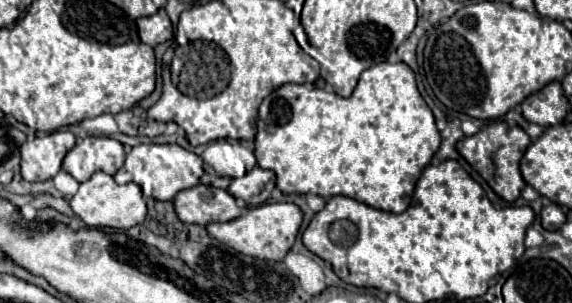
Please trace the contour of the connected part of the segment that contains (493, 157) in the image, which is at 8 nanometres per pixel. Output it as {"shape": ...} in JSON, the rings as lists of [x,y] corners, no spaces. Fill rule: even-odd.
{"shape":[[[492,121],[486,127],[482,127],[476,135],[464,137],[458,143],[458,153],[490,183],[490,187],[498,197],[502,197],[504,201],[514,201],[520,197],[520,191],[526,185],[518,165],[528,145],[530,145],[530,137],[524,133],[524,129],[508,127],[506,121]]]}

